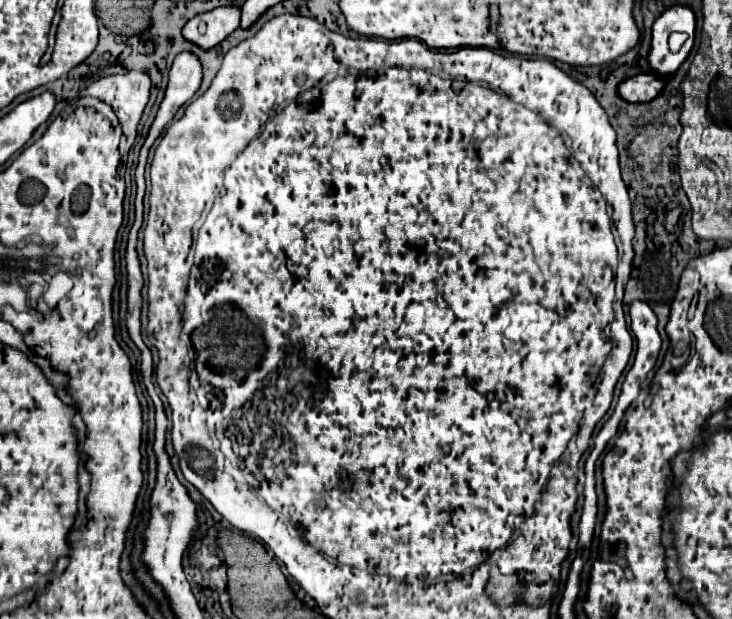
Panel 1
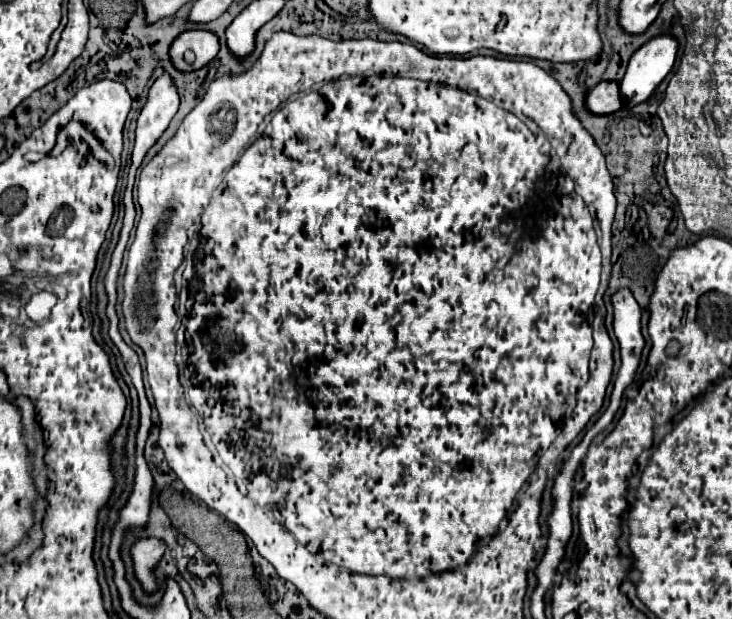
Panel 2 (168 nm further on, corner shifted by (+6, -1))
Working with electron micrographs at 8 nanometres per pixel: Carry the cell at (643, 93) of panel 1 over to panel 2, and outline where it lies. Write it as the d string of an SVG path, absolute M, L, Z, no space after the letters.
M601 81L585 93L585 107L593 115L609 115L625 107L623 99L619 99L619 85L613 81Z

